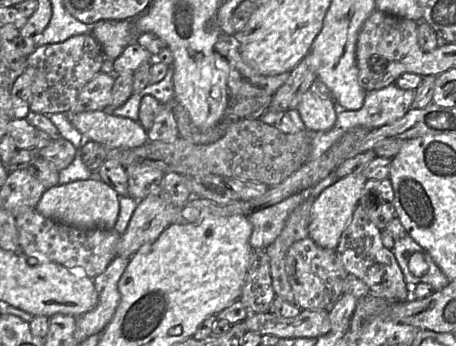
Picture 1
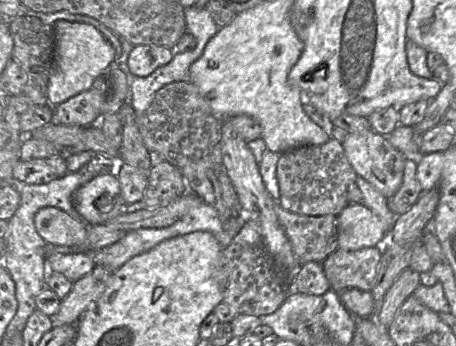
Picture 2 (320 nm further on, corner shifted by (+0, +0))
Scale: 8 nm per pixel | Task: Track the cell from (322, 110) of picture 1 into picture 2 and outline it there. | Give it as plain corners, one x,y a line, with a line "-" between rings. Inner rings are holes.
373,130
368,132
345,133
341,140
346,157
356,172
376,188
381,194
389,198
400,188
406,158
387,140
387,136
380,135

